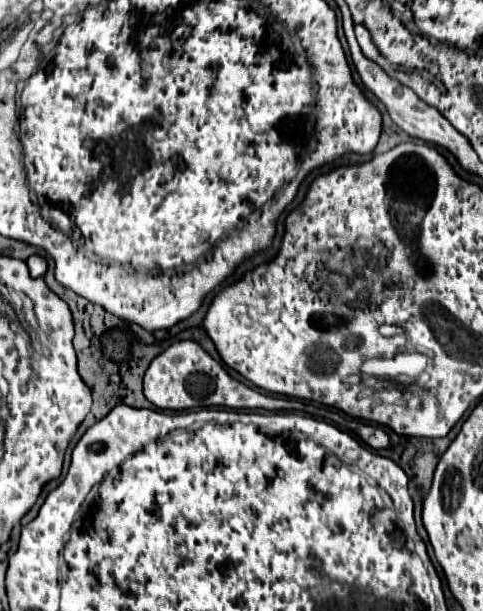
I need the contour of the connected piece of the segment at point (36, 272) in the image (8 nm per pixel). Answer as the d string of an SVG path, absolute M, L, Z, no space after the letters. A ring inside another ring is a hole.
M33 255L27 259L27 265L29 265L29 271L33 277L43 277L45 271L47 271L47 261L41 257L41 255Z

